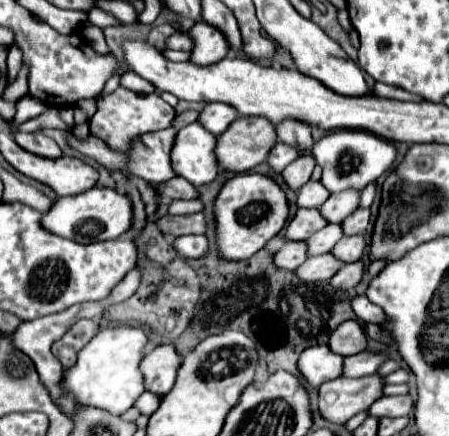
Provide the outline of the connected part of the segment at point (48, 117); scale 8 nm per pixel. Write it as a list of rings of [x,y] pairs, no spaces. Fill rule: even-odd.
[[[55,107],[18,126],[18,130],[21,132],[34,132],[42,128],[58,128],[64,131],[72,129],[60,118],[58,108]]]

